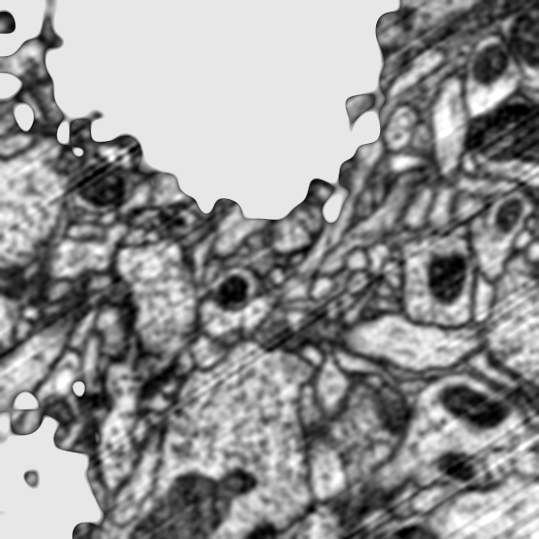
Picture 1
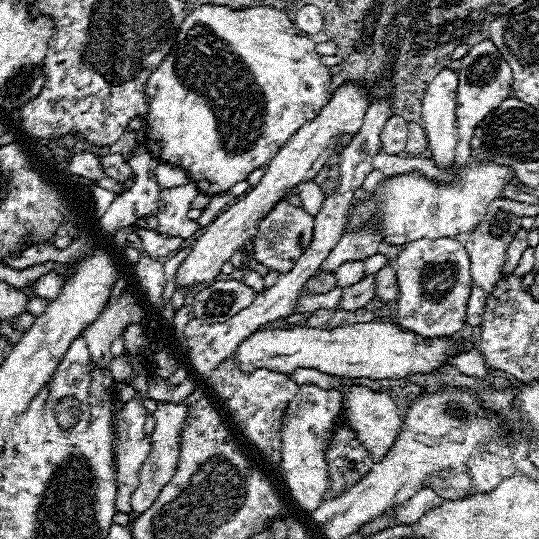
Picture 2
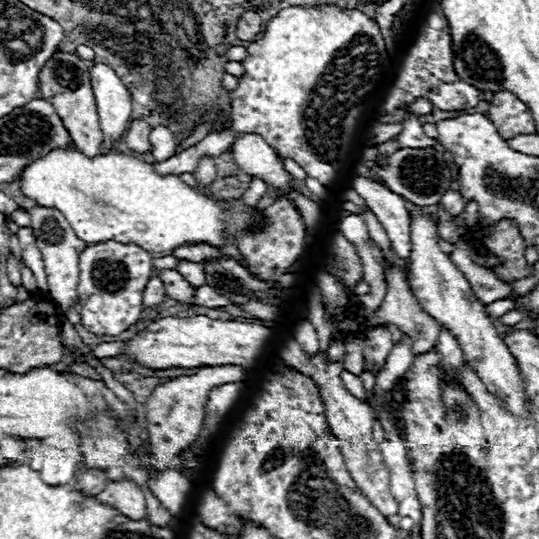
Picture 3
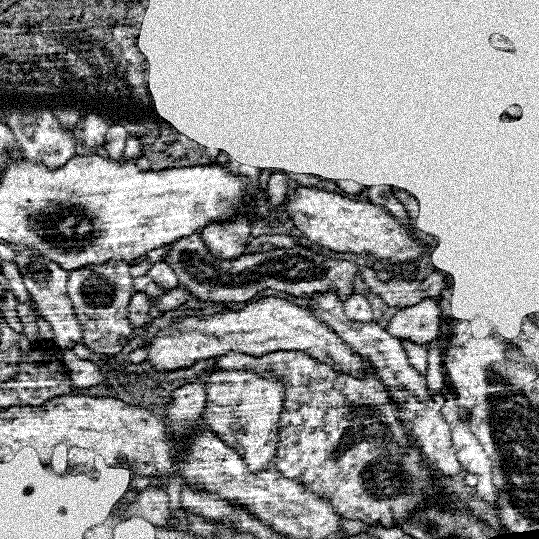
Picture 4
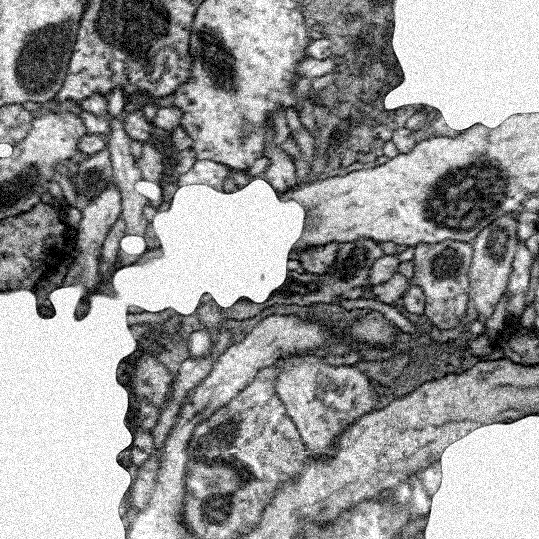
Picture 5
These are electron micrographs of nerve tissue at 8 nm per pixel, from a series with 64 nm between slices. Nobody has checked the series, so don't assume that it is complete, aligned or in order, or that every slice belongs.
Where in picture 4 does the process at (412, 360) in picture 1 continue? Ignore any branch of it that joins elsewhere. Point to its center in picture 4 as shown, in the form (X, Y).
(269, 326)

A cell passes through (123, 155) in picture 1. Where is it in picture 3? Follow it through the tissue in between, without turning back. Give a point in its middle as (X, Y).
(412, 137)

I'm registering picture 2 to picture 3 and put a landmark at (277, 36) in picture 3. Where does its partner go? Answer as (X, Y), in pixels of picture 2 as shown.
(283, 29)

